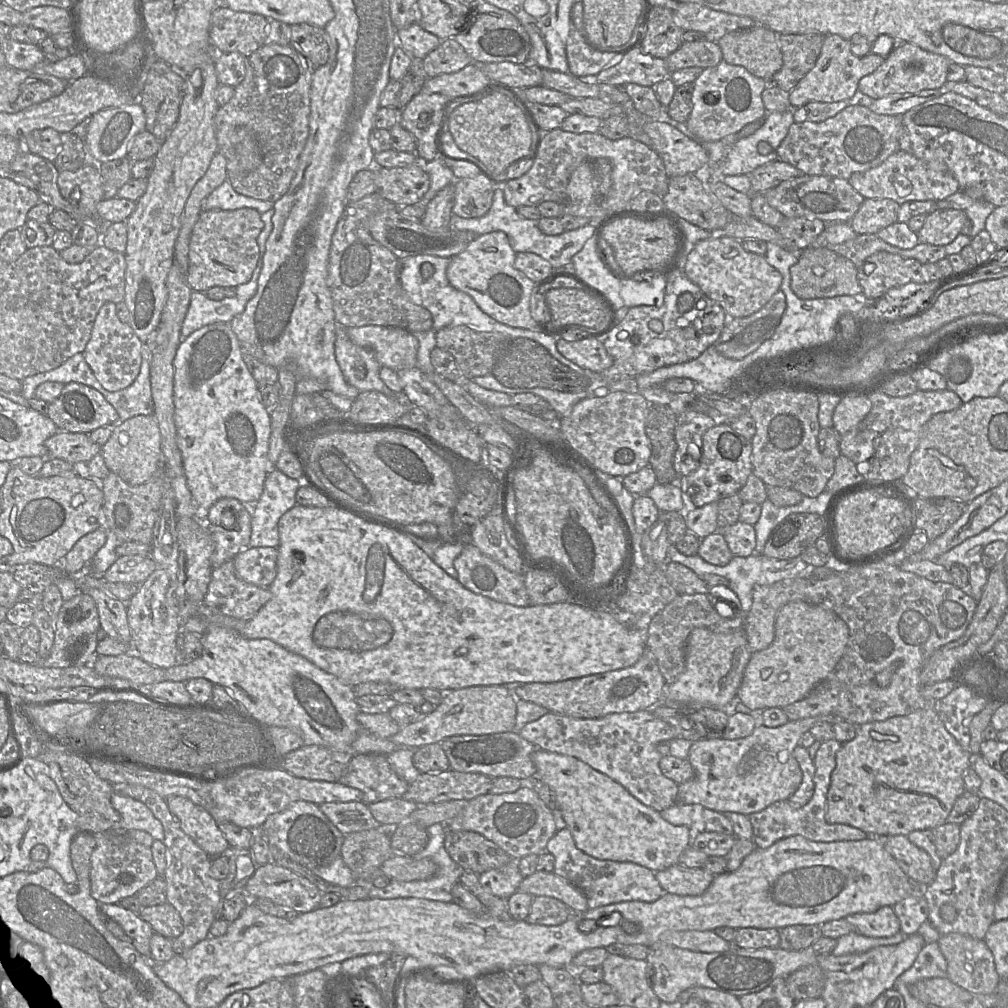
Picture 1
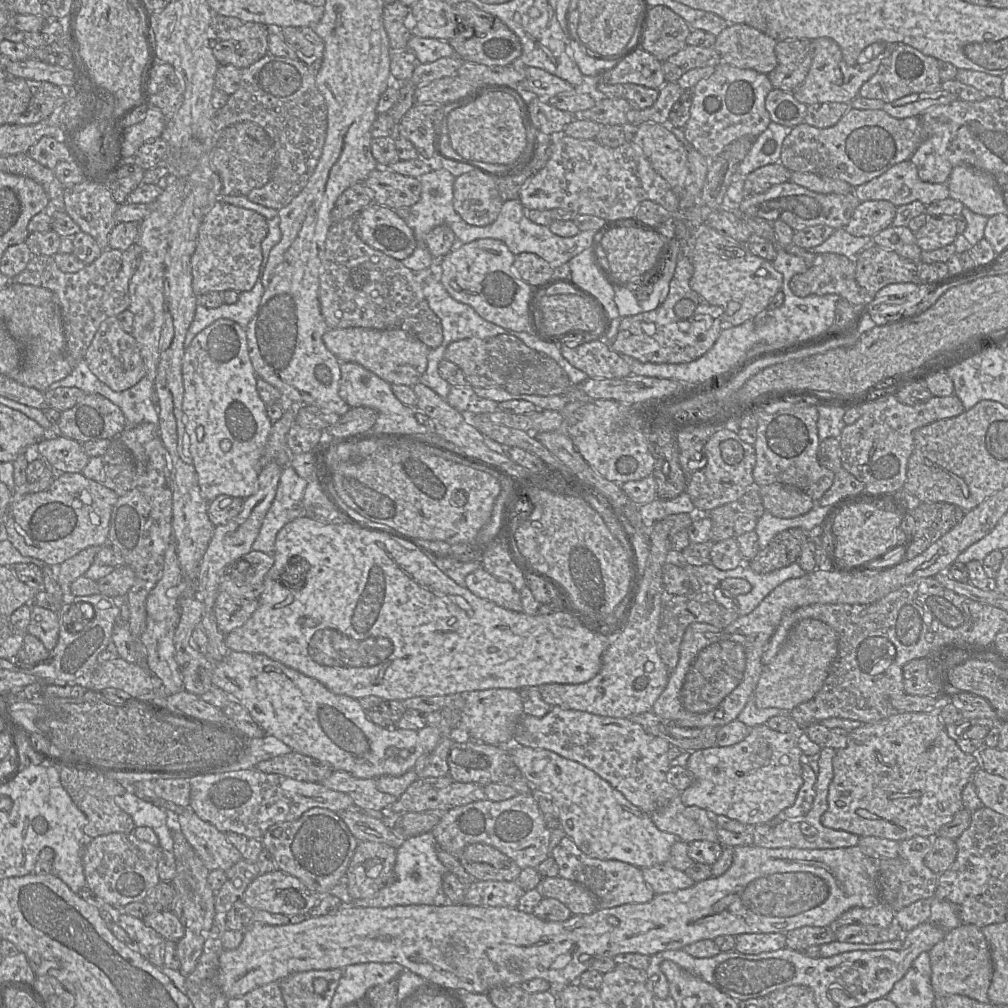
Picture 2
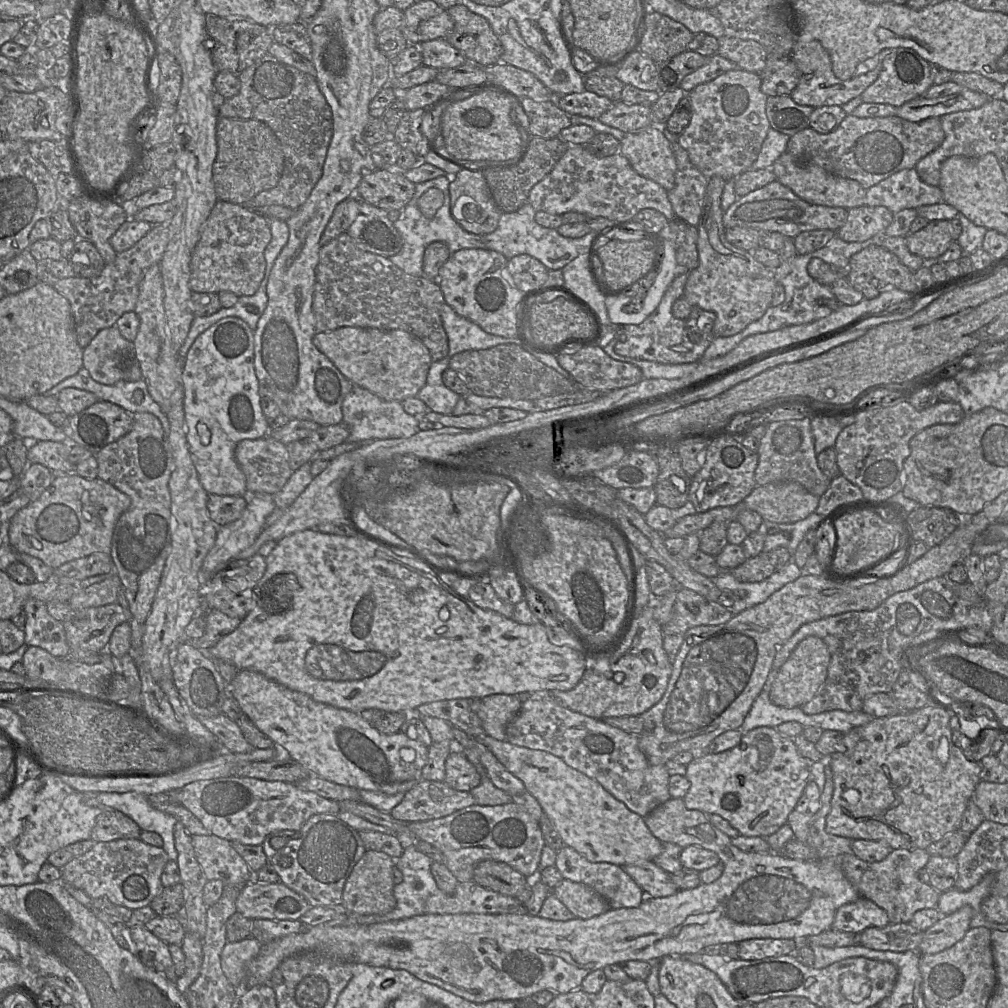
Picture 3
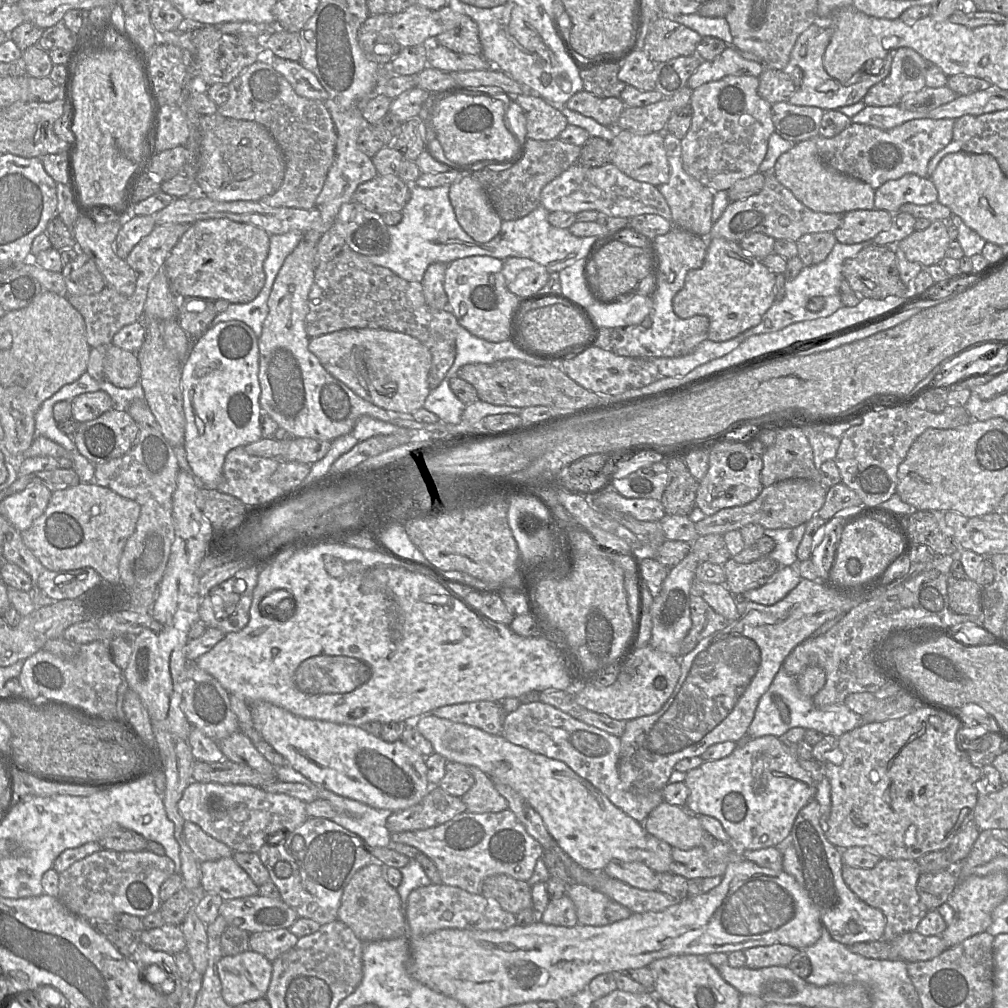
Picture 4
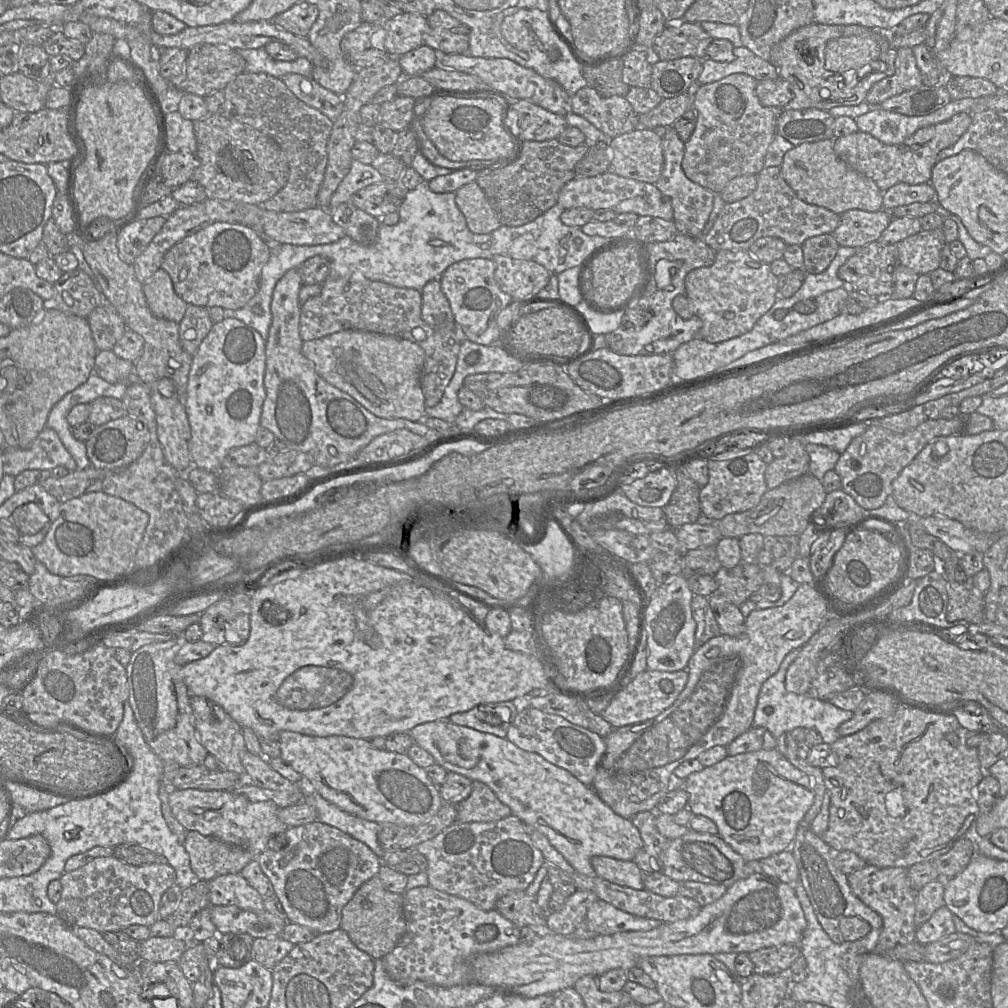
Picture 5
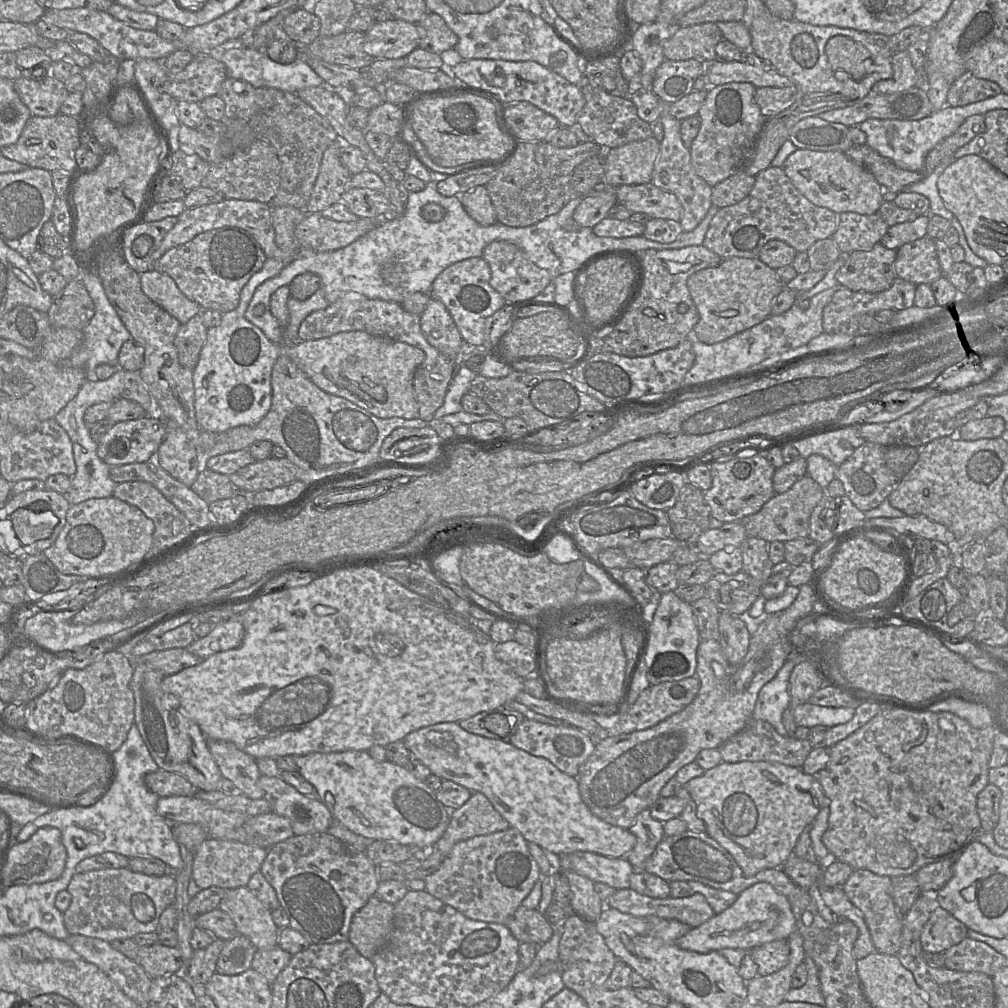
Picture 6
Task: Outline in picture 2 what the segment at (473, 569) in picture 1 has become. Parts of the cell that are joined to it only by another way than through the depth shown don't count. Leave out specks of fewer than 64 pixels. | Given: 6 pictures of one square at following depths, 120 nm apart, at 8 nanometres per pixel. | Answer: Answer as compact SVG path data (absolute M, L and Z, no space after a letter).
M483 566L469 573L465 584L469 591L480 598L508 610L523 612L520 592L511 583L495 578Z

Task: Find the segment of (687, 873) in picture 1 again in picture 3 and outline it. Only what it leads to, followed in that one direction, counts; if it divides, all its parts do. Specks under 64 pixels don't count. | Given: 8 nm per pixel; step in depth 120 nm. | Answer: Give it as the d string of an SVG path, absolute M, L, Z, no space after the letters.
M641 861L622 868L643 890L646 897L666 897L680 890L672 881L671 874L653 861Z

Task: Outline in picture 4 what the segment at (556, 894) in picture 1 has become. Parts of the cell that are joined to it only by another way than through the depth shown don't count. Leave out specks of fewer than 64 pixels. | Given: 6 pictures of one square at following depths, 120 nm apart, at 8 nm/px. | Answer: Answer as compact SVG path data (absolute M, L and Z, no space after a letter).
M570 883L566 895L574 903L578 923L582 925L609 925L632 914L626 907L586 885Z

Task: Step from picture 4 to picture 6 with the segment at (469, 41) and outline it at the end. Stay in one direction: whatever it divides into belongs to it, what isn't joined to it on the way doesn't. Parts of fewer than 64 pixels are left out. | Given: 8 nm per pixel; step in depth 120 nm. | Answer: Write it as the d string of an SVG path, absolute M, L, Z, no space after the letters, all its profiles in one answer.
M434 12L417 23L419 31L419 48L441 54L445 50L454 49L458 36L450 29L444 19Z

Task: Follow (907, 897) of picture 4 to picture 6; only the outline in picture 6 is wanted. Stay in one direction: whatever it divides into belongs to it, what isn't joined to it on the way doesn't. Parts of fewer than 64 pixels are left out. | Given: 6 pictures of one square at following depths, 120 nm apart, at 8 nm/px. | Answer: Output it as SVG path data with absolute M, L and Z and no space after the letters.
M857 869L849 876L842 886L848 899L864 914L869 929L874 952L887 955L897 955L903 931L903 918L893 900L892 878L879 876L866 869Z

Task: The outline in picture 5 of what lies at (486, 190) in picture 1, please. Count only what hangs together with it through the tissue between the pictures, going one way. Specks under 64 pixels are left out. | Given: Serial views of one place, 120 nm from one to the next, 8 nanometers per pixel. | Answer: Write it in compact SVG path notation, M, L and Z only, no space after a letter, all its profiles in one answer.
M469 182L455 192L455 202L470 231L487 234L501 226L490 201L477 182Z

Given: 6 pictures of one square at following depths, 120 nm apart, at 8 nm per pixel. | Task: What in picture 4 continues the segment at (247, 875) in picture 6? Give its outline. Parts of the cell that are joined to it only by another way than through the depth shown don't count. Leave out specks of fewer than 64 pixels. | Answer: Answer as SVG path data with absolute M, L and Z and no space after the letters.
M185 821L183 831L185 841L199 863L233 857L231 848L206 834L198 825Z

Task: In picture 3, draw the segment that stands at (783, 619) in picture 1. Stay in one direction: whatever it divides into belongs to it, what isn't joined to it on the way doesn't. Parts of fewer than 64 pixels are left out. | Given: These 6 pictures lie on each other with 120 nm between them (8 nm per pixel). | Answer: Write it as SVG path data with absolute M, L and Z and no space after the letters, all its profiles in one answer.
M808 636L804 638L776 674L769 693L772 703L785 708L794 708L801 707L810 701L826 680L829 662L829 650L820 637Z

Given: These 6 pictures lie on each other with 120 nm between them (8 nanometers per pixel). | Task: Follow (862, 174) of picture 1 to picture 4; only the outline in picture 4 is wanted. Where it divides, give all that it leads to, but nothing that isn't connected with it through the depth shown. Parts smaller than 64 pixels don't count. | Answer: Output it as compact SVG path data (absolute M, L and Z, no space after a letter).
M916 174L888 180L875 190L876 209L897 213L904 204L927 205L938 201L938 191L929 177Z

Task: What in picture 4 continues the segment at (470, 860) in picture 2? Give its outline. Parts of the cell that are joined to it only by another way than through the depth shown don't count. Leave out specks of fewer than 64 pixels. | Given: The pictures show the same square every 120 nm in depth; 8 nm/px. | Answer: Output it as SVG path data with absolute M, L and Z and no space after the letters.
M495 874L487 877L481 894L494 899L505 910L514 915L532 907L531 887L527 881L517 880L506 874Z

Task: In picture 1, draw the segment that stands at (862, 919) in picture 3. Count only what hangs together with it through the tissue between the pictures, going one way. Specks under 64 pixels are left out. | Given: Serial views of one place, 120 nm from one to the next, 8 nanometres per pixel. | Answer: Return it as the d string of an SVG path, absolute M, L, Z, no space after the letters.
M892 906L871 913L856 913L845 917L855 932L873 938L892 937L901 931L900 921Z

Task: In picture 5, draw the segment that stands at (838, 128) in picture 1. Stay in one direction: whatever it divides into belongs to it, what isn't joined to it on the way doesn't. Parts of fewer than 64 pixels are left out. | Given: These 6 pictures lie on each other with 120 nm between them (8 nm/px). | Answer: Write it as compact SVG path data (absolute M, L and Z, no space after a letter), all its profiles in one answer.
M961 112L951 119L923 127L901 144L886 145L872 135L857 131L834 138L833 148L837 156L851 168L872 179L882 192L898 183L918 185L930 183L932 169L940 151L952 146L969 128L972 113Z

